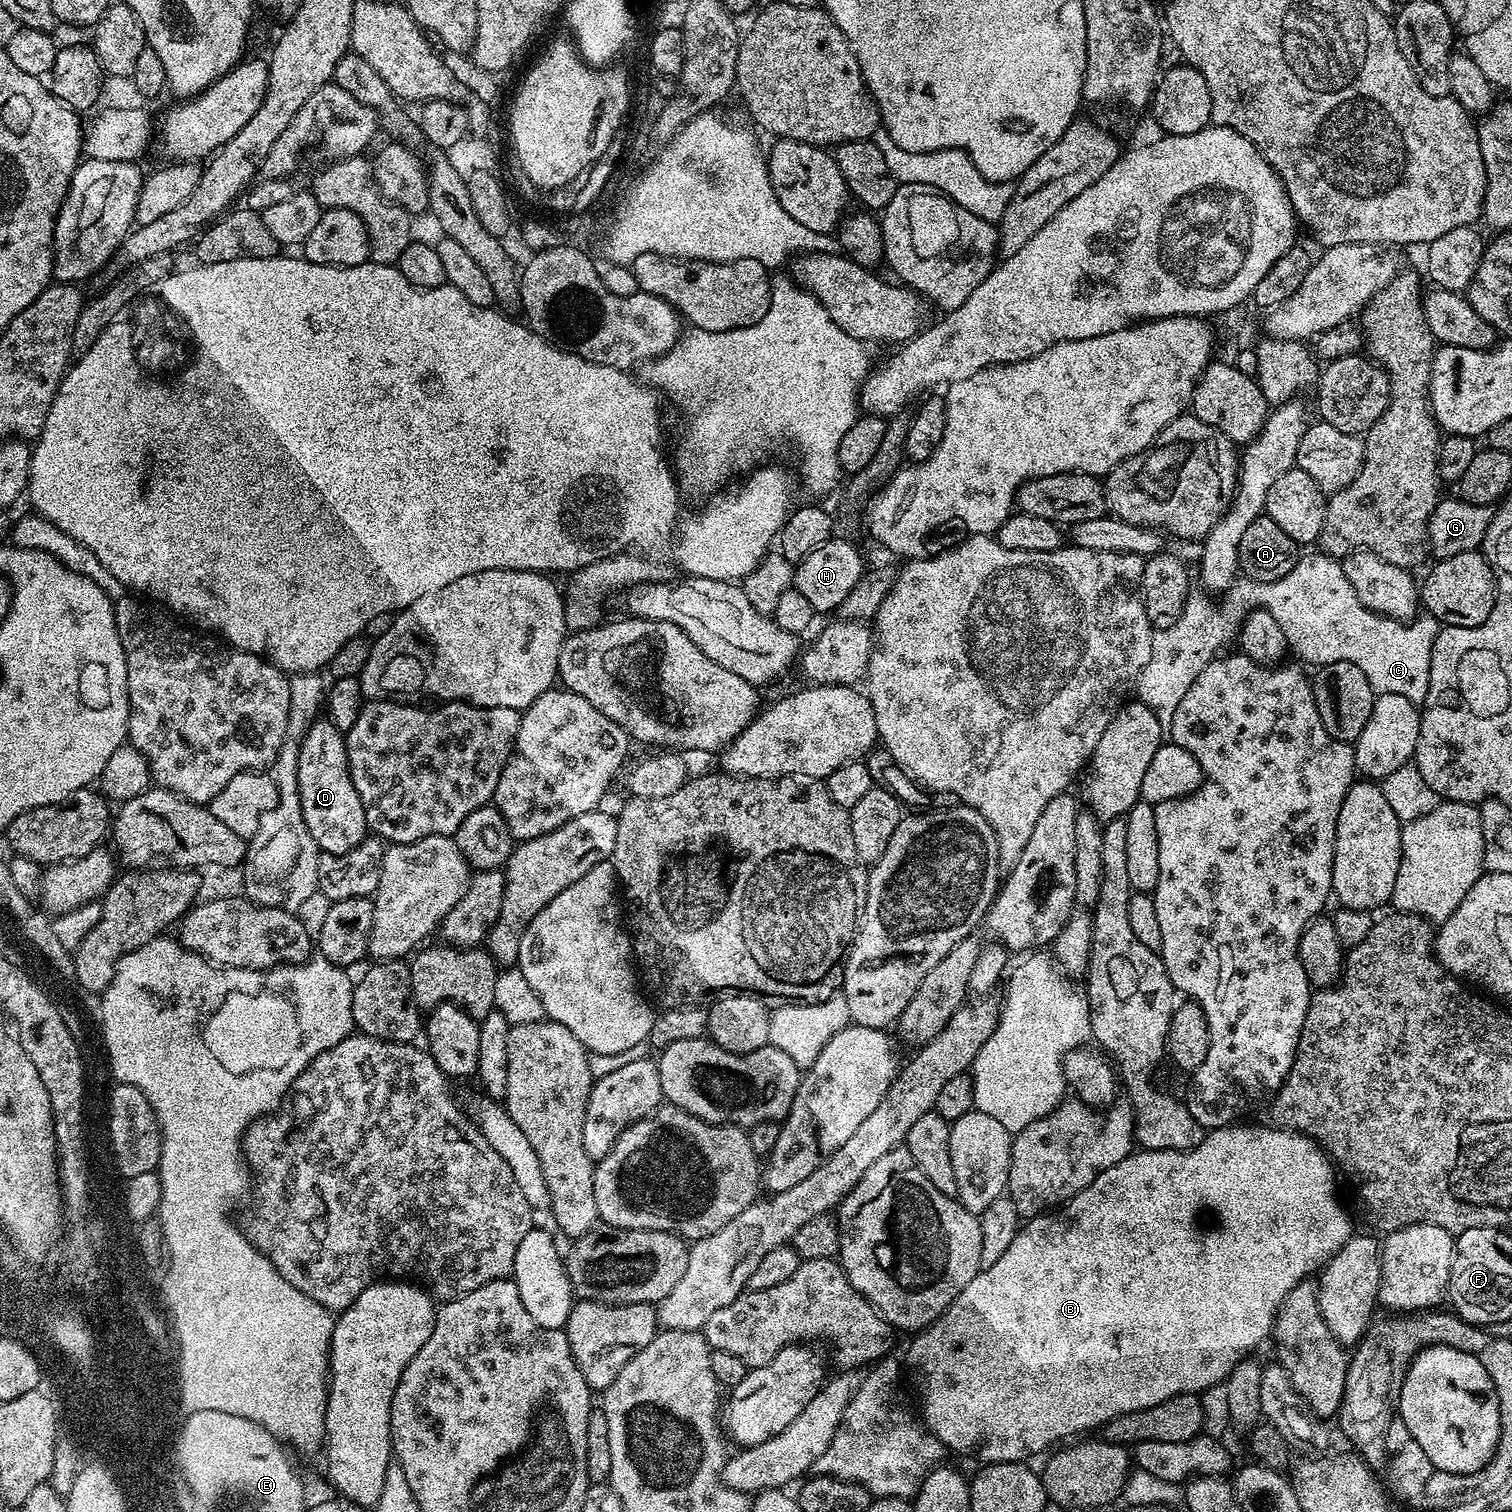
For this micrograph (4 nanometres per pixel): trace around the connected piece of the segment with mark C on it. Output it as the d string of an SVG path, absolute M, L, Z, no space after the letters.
M1319 550L1312 551L1309 556L1301 555L1296 561L1294 570L1290 570L1290 574L1286 574L1281 580L1258 584L1247 578L1237 579L1223 597L1224 609L1221 612L1215 612L1202 597L1196 594L1189 595L1178 622L1174 622L1169 628L1159 629L1153 635L1150 662L1146 662L1142 674L1134 682L1134 696L1136 692L1135 699L1145 704L1154 714L1154 718L1158 718L1161 729L1171 729L1174 710L1178 710L1178 702L1182 702L1186 690L1190 690L1194 678L1198 678L1198 674L1210 661L1217 659L1221 651L1219 648L1223 644L1228 644L1231 640L1233 643L1237 639L1240 623L1252 611L1254 605L1274 614L1278 626L1282 626L1282 634L1286 634L1289 649L1293 653L1297 652L1305 660L1303 661L1305 665L1323 666L1343 660L1354 662L1354 666L1358 666L1358 670L1366 674L1373 692L1398 694L1402 698L1408 698L1417 706L1423 705L1430 686L1430 658L1434 638L1442 627L1440 621L1430 615L1420 614L1405 622L1371 612L1369 608L1362 606L1358 594L1354 594L1354 586L1350 586L1350 578L1346 578L1343 563L1335 556L1325 556Z

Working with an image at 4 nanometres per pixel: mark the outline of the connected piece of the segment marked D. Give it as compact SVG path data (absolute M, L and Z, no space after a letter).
M327 718L315 719L300 741L298 790L306 830L310 830L321 853L341 856L354 850L354 846L361 844L369 835L362 798L358 798L358 790L354 790L354 782L350 778L345 733L339 732Z

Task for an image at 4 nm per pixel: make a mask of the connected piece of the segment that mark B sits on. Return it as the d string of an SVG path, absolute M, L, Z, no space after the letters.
M1243 1124L1211 1129L1204 1139L1200 1141L1199 1146L1188 1148L1185 1152L1179 1152L1178 1150L1136 1150L1133 1151L1132 1155L1122 1158L1122 1162L1110 1166L1110 1170L1102 1170L1102 1174L1098 1174L1098 1178L1094 1178L1094 1182L1090 1182L1090 1186L1086 1186L1086 1190L1082 1190L1067 1204L1057 1207L1055 1210L1049 1210L1042 1216L1031 1217L1021 1227L1020 1233L1014 1238L1014 1242L1010 1242L1010 1250L1006 1250L1006 1254L1002 1254L1002 1258L998 1258L998 1262L994 1262L994 1266L989 1268L981 1267L979 1274L974 1278L970 1278L970 1282L966 1282L962 1294L958 1294L958 1298L954 1298L954 1302L946 1309L944 1314L939 1316L929 1328L915 1333L913 1340L916 1341L908 1348L908 1360L912 1364L916 1364L916 1384L920 1387L921 1409L919 1408L919 1411L922 1413L922 1423L931 1435L937 1436L943 1442L945 1449L949 1453L957 1452L960 1456L973 1456L974 1459L980 1460L976 1462L981 1465L1019 1464L1027 1461L1029 1459L1027 1456L1036 1456L1039 1452L1044 1451L1044 1453L1047 1453L1057 1442L1064 1442L1069 1438L1091 1433L1088 1432L1091 1428L1096 1428L1096 1430L1103 1429L1104 1425L1109 1424L1115 1416L1130 1414L1134 1410L1146 1410L1150 1406L1158 1406L1158 1402L1166 1402L1178 1394L1186 1394L1187 1392L1204 1394L1207 1388L1212 1388L1215 1384L1216 1387L1223 1385L1229 1374L1234 1370L1234 1366L1238 1366L1238 1362L1245 1359L1249 1354L1255 1353L1252 1351L1267 1336L1269 1339L1273 1335L1276 1312L1282 1306L1286 1294L1290 1294L1290 1290L1294 1290L1294 1286L1298 1286L1304 1280L1309 1279L1313 1275L1312 1271L1315 1268L1315 1272L1323 1269L1331 1257L1342 1250L1343 1244L1351 1239L1354 1235L1354 1229L1352 1229L1352 1220L1348 1217L1348 1212L1344 1209L1344 1204L1340 1201L1339 1194L1336 1193L1337 1169L1315 1140L1311 1140L1309 1136L1301 1136L1299 1132L1290 1132L1288 1129L1279 1126L1251 1128L1250 1125Z

